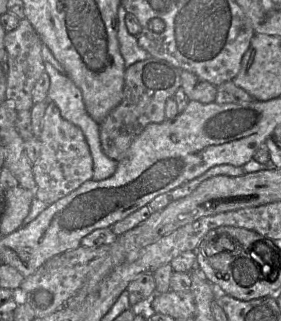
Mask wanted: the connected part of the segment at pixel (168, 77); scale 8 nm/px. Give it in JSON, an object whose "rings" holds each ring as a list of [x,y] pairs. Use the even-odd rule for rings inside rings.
{"rings":[[[154,57],[125,69],[122,100],[99,123],[101,147],[106,156],[116,161],[123,159],[132,141],[147,125],[166,120],[165,104],[181,86],[181,71],[169,62]]]}

